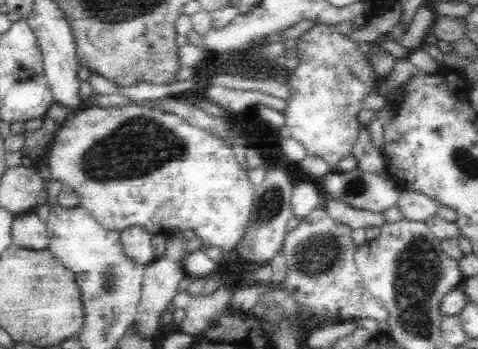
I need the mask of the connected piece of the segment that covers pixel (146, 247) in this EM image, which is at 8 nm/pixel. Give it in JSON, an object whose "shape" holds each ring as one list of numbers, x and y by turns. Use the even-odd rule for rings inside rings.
{"shape":[[129,226,119,233,123,251,128,258,145,266,156,259,151,243,152,232,144,230,141,226]]}

